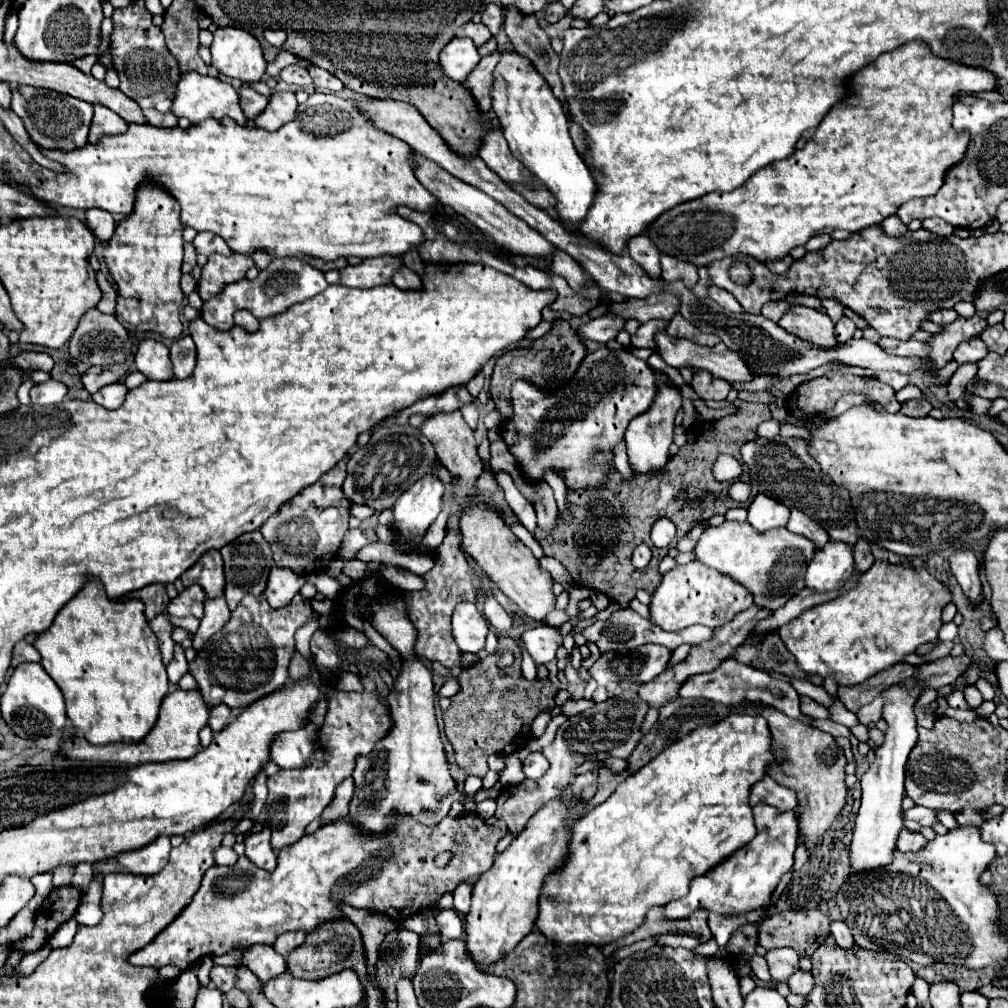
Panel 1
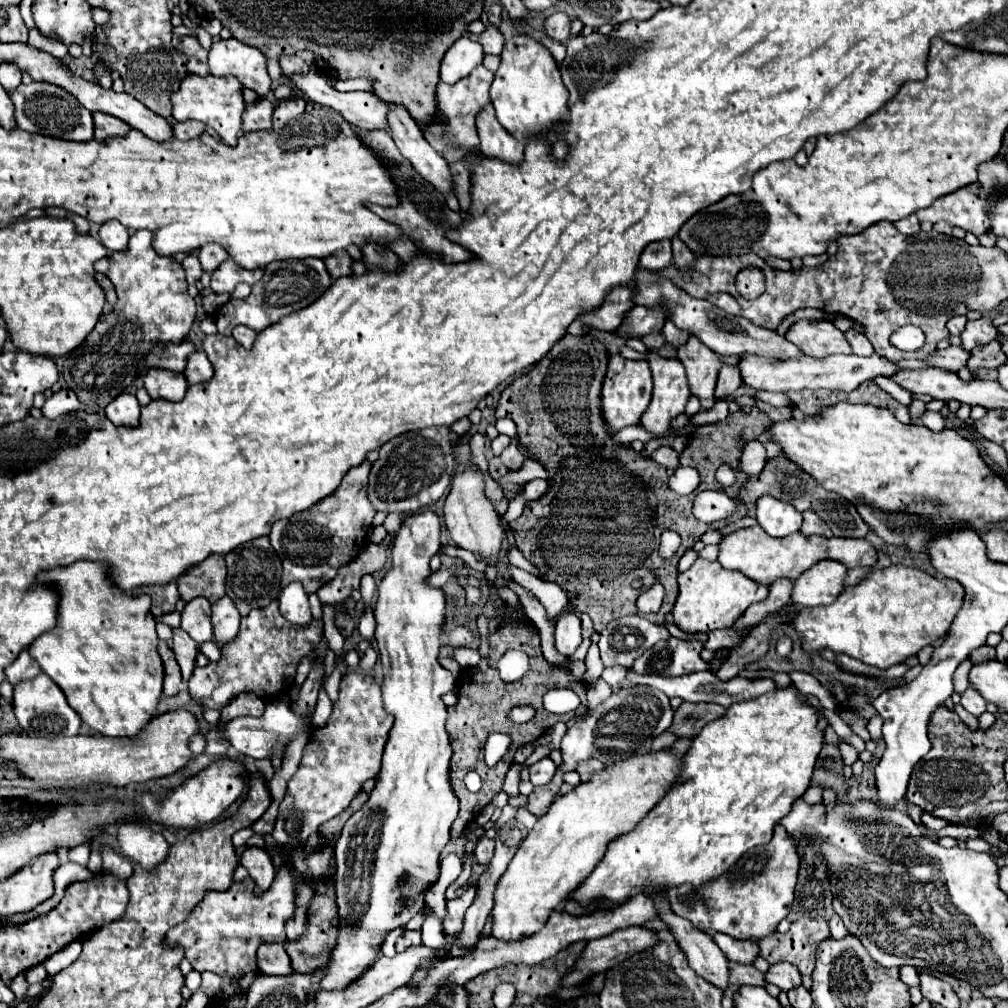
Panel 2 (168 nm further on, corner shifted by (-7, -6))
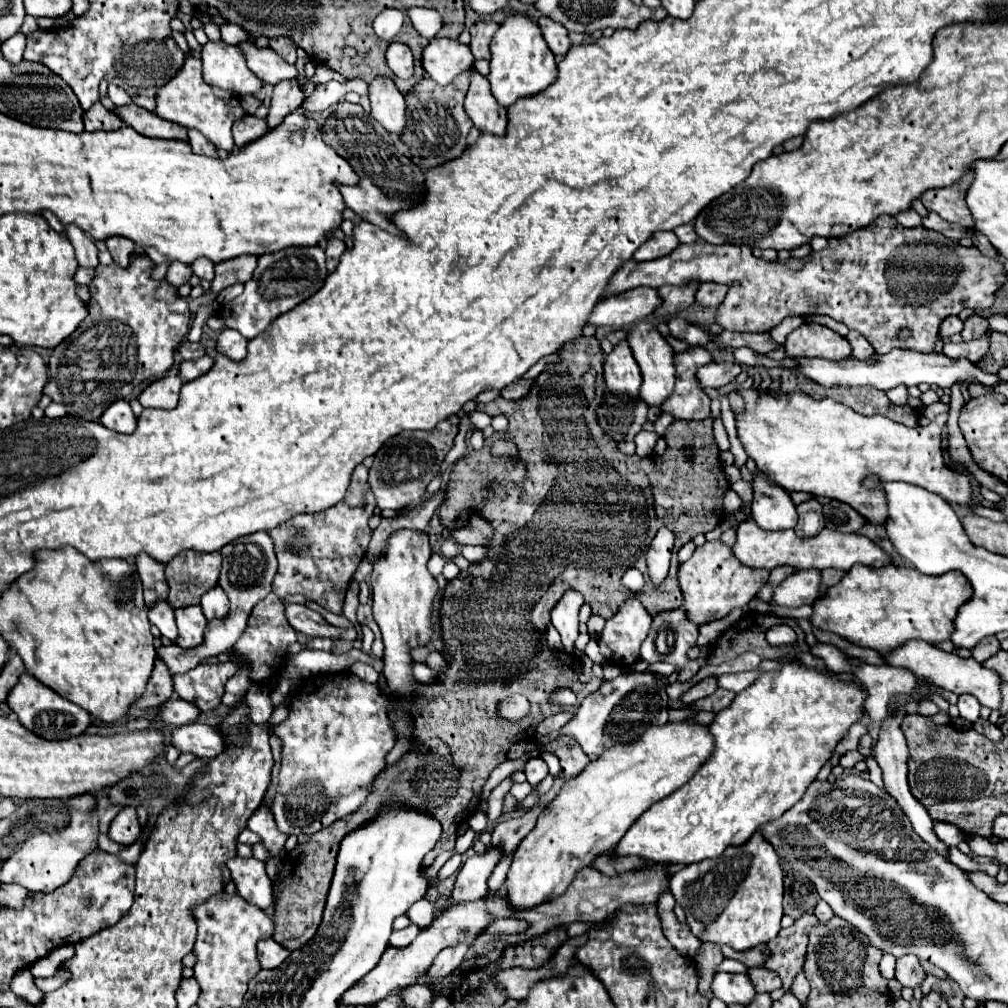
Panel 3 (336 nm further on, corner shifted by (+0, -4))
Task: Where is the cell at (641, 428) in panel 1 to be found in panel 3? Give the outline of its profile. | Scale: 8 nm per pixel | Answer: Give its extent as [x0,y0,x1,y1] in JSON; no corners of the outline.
[627,321,677,407]

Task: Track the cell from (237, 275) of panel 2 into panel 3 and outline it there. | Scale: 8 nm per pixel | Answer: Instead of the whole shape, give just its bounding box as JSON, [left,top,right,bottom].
[211,255,257,293]

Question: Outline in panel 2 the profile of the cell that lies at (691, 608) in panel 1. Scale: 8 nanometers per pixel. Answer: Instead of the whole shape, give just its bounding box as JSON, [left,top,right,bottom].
[672,559,768,633]

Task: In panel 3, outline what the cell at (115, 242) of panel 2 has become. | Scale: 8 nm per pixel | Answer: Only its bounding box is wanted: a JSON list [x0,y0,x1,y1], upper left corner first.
[105,237,135,267]

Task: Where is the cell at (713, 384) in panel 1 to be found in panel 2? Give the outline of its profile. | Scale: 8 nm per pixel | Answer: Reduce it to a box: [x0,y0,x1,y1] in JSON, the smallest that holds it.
[716,365,742,399]

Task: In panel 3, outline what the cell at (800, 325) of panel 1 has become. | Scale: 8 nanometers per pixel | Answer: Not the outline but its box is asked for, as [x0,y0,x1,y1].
[785,323,851,361]

